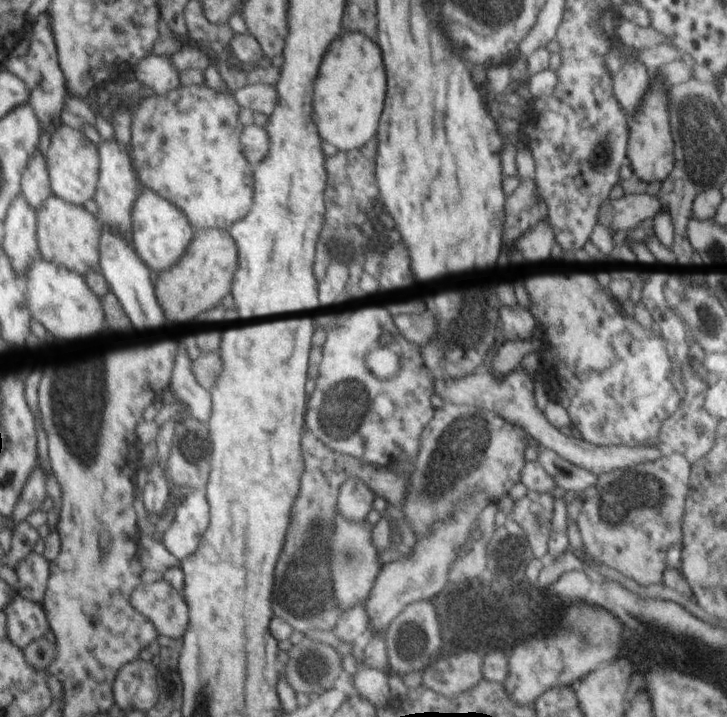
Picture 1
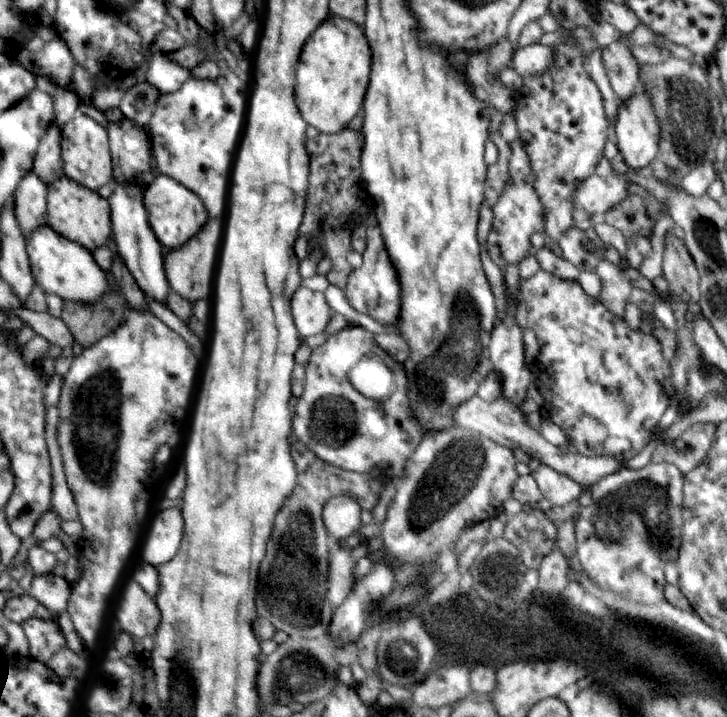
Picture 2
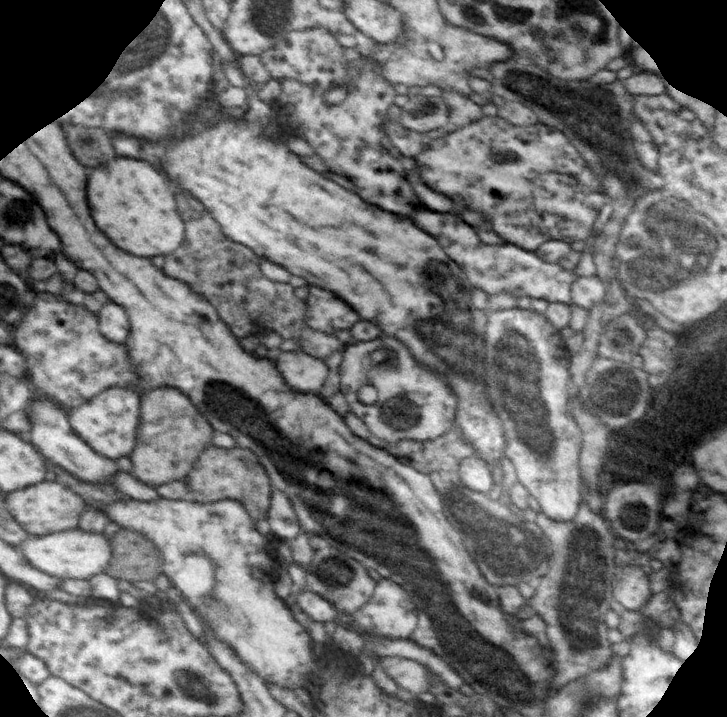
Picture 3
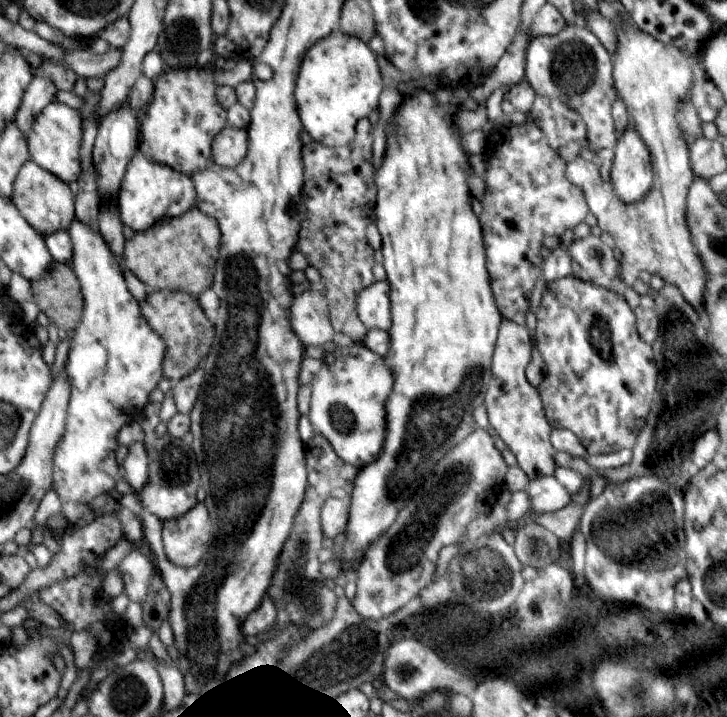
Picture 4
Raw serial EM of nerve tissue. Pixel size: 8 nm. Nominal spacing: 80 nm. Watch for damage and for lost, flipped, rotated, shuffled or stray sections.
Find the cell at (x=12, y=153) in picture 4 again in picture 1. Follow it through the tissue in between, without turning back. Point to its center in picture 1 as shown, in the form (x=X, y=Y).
(x=21, y=241)

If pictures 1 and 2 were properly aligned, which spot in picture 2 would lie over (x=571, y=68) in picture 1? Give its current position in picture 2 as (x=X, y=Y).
(x=559, y=46)

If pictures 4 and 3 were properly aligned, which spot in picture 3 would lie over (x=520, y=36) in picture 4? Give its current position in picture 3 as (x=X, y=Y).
(x=208, y=35)

